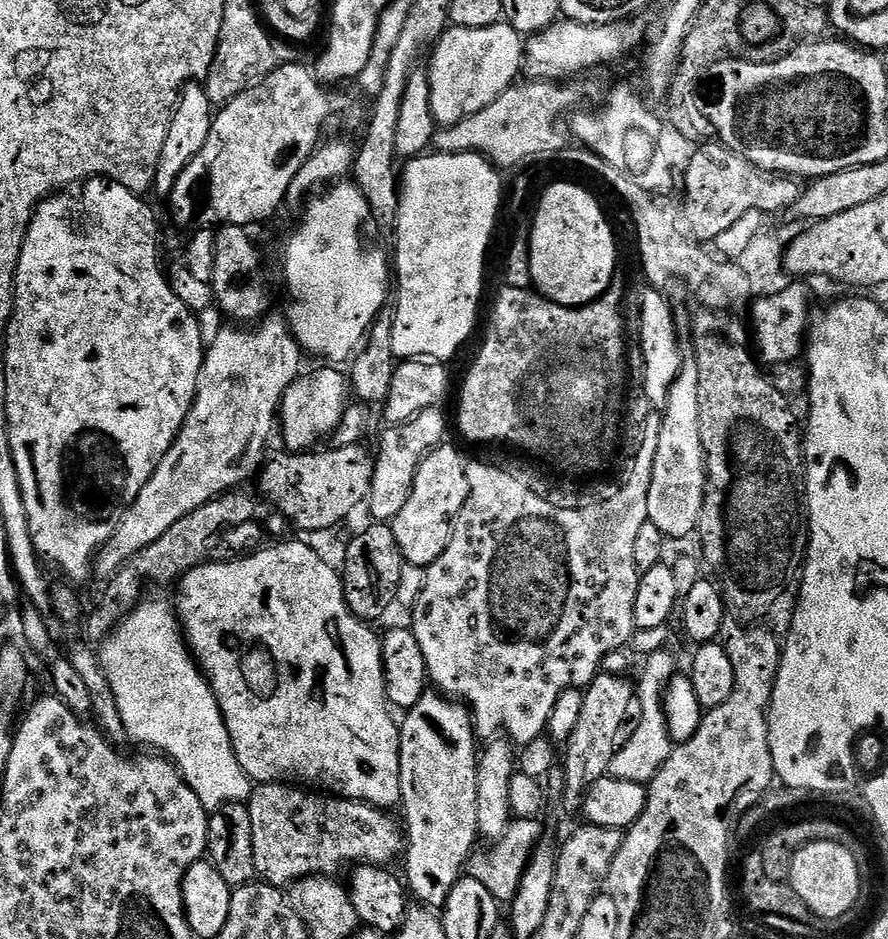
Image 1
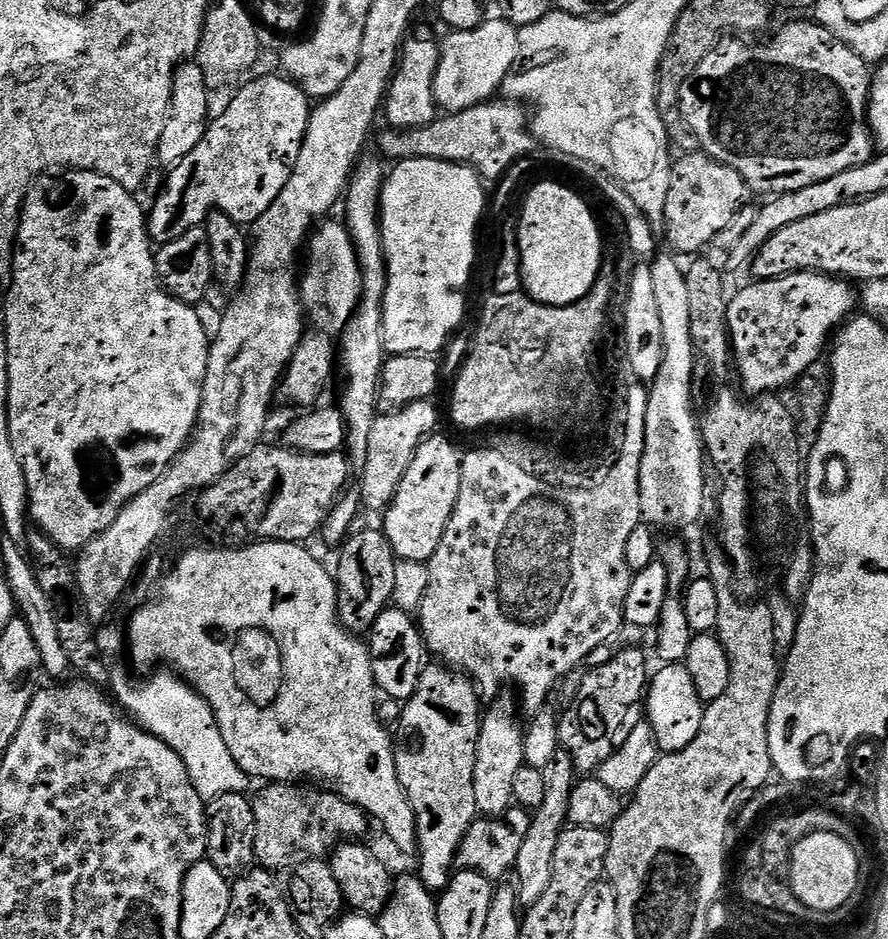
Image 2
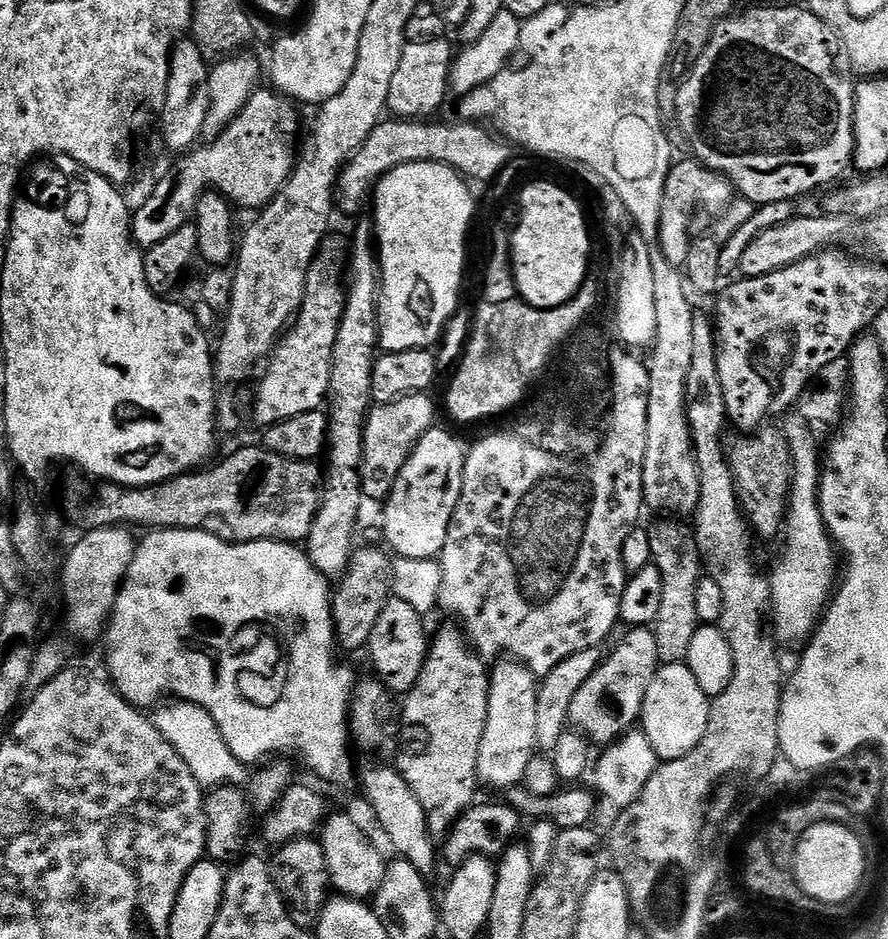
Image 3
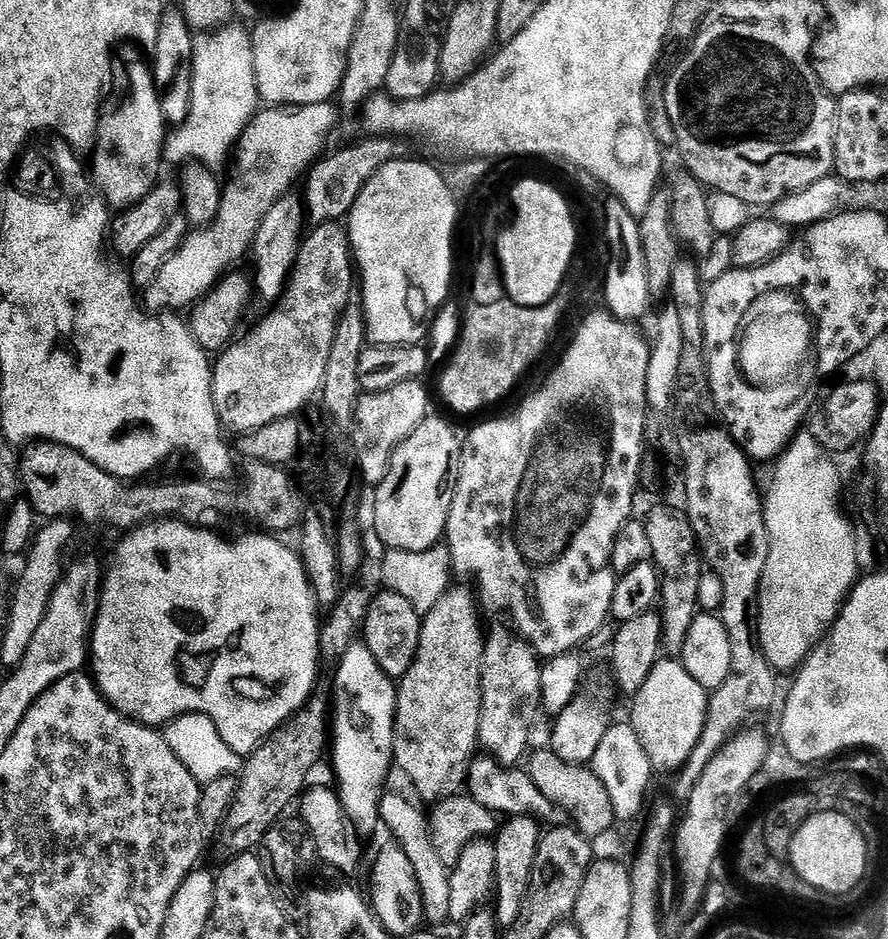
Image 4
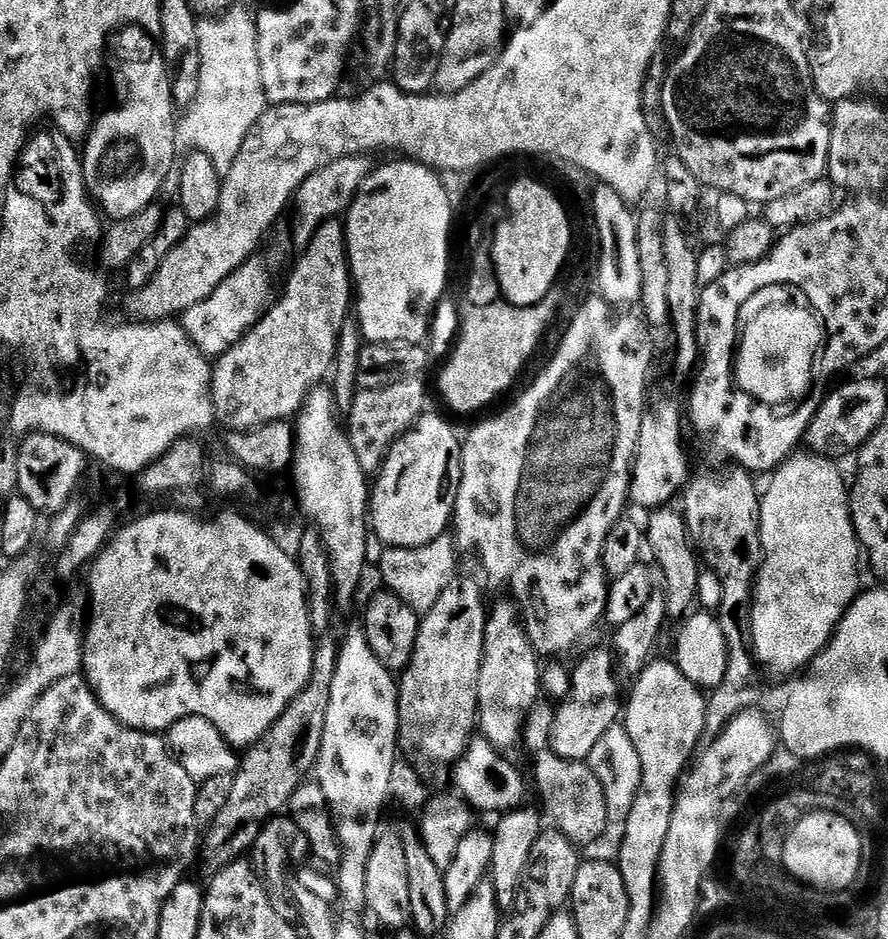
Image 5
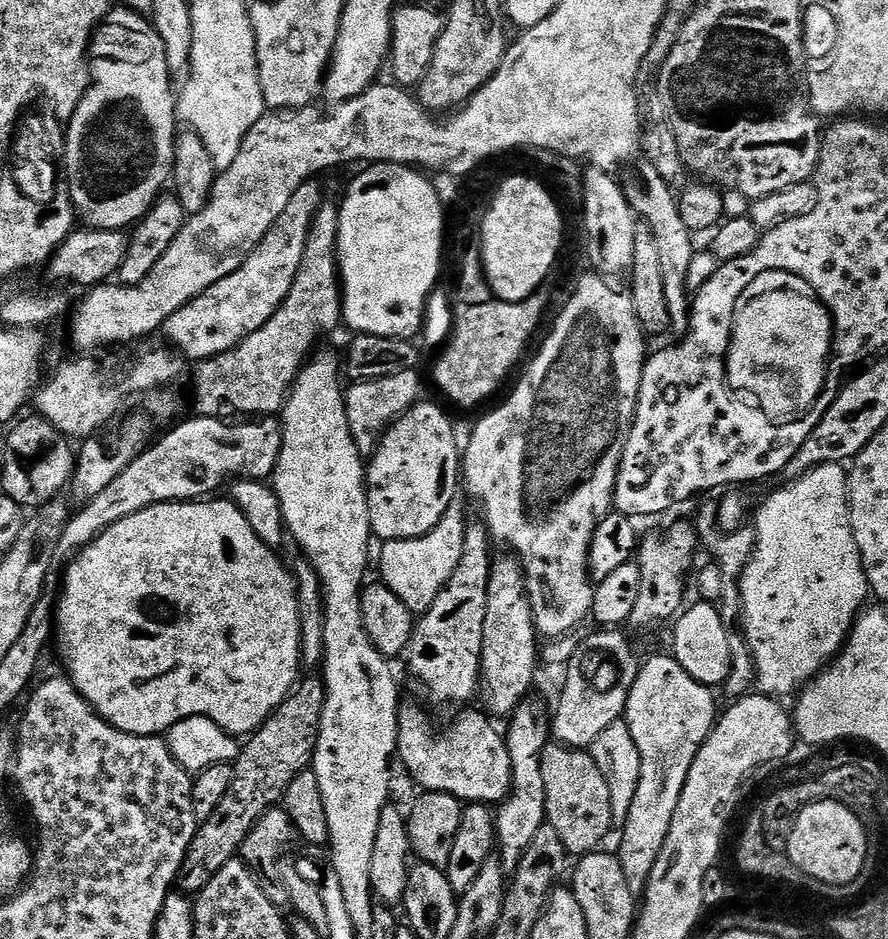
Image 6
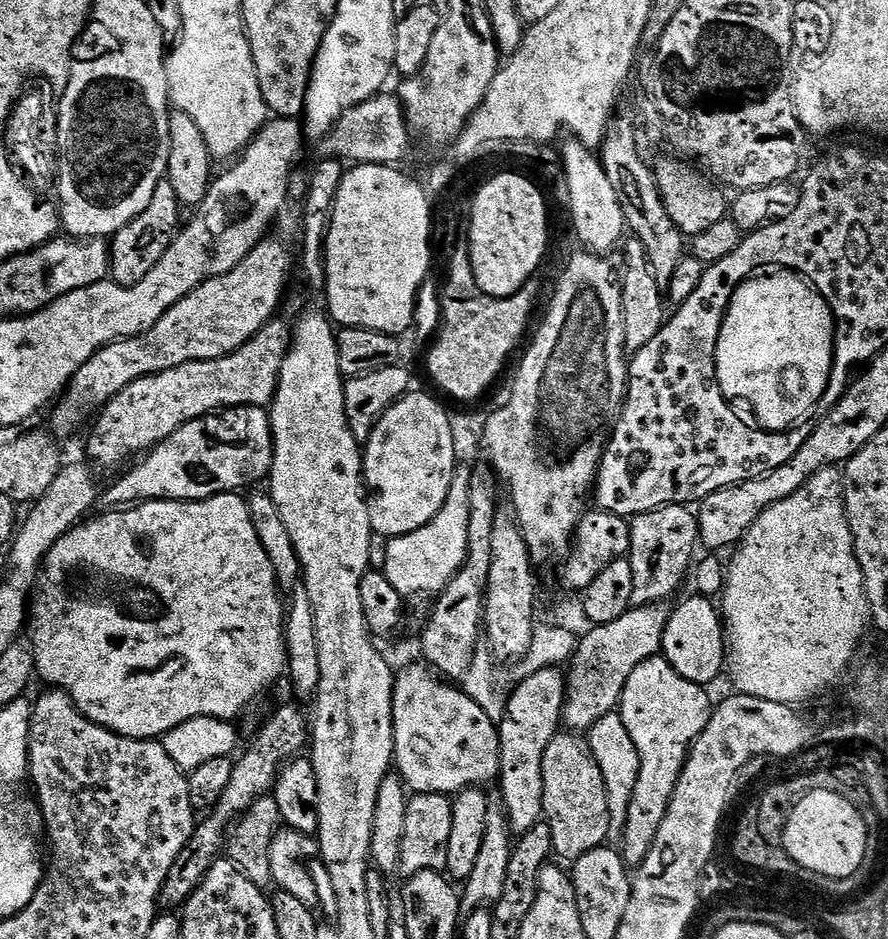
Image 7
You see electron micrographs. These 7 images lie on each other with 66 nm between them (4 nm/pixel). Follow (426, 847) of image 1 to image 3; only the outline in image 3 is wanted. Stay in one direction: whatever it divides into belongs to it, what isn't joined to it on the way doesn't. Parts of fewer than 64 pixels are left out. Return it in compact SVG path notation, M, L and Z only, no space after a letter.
M446 626L436 636L433 635L423 668L414 685L403 697L400 749L396 752L394 767L410 786L414 798L422 802L422 810L426 810L428 819L428 830L436 838L447 837L459 816L471 808L477 799L476 763L488 705L488 670L482 663L483 659L467 646L463 633L458 628L456 630Z

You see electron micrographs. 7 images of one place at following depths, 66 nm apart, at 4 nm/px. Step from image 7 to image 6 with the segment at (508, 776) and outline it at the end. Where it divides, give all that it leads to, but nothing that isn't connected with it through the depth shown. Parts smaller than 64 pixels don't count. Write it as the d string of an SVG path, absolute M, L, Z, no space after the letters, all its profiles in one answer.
M522 704L517 708L509 717L507 724L508 728L505 727L504 737L511 764L512 789L507 799L501 801L494 819L496 822L498 859L505 873L510 874L517 868L526 847L547 819L541 754L548 743L548 736L545 727L543 730L535 712L527 704Z

